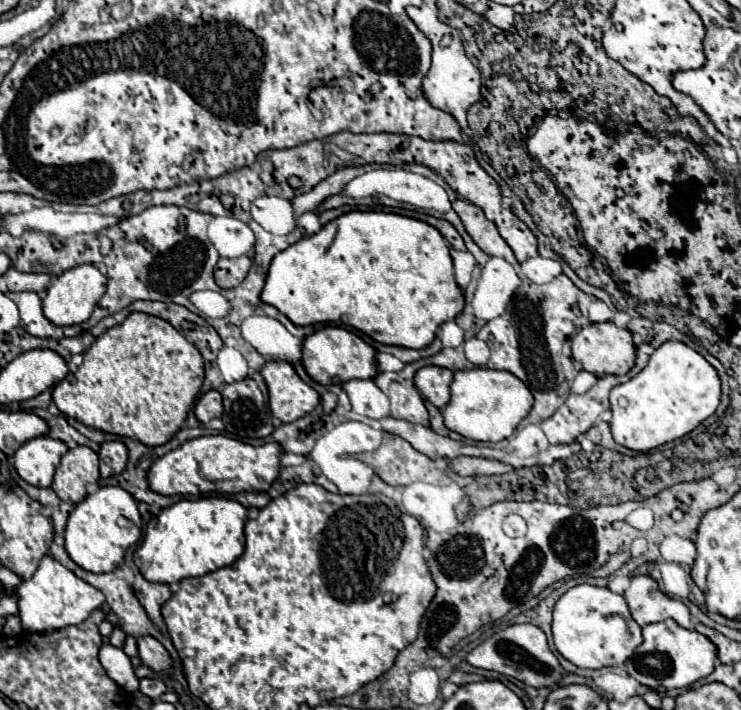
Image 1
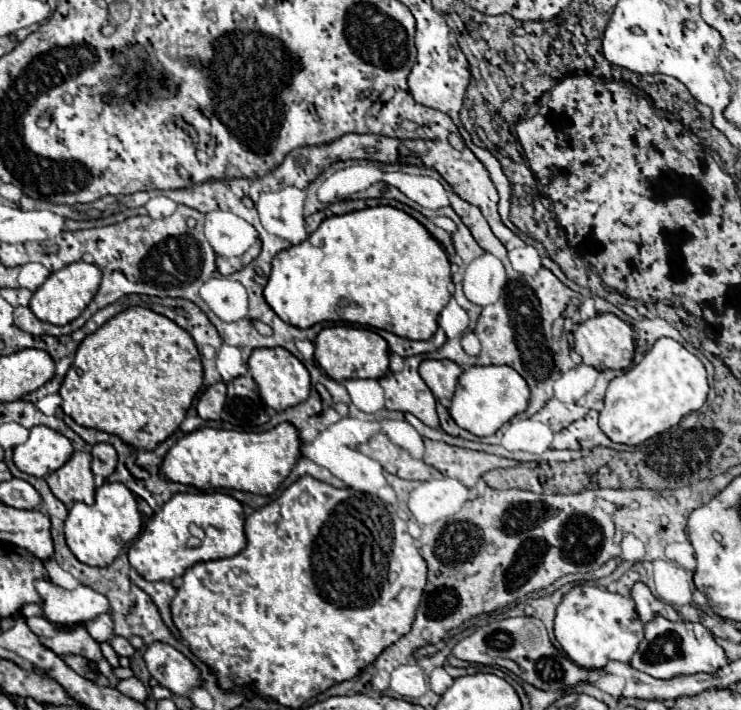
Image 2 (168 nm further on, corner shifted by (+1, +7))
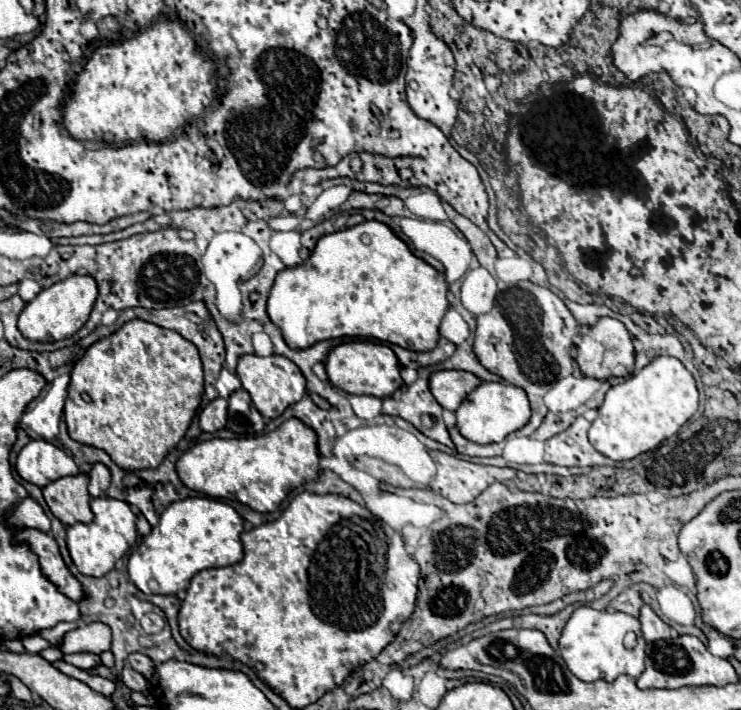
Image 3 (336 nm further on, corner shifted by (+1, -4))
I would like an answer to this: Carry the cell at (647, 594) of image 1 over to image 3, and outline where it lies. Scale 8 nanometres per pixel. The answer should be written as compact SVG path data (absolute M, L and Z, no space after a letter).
M644 604L642 610L640 610L640 622L642 622L642 636L644 636L646 642L670 640L672 628L664 620L660 620L648 604Z

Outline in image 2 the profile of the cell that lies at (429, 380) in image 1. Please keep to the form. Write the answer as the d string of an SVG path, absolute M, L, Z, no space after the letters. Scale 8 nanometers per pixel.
M426 359L420 365L420 377L426 381L426 385L432 389L432 393L442 399L442 397L452 397L456 389L456 381L462 373L462 367L456 365L454 361L434 361Z

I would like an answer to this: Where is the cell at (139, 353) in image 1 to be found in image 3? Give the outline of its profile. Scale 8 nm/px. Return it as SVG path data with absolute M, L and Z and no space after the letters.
M130 320L114 334L94 342L74 364L70 374L64 418L68 434L88 446L102 448L124 470L158 468L164 456L186 434L204 394L204 373L199 352L174 330L146 320Z

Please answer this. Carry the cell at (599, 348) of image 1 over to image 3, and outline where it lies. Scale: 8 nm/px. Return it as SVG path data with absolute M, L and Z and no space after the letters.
M614 318L598 320L582 336L582 340L578 344L576 362L578 362L584 376L598 378L598 380L608 380L612 376L624 378L624 376L632 374L632 370L634 370L634 346L632 346L632 338L630 338L626 326Z

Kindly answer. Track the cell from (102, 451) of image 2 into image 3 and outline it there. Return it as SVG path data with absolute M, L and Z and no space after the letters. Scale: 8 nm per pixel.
M100 462L94 464L90 470L90 496L92 498L104 496L108 486L110 486L110 470Z

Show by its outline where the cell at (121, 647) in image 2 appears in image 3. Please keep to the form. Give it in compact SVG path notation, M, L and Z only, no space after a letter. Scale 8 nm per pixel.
M128 662L124 664L124 670L122 670L122 680L124 680L124 684L130 688L130 690L136 690L136 692L148 692L148 682L146 682L146 678L140 674L140 672L136 672Z

